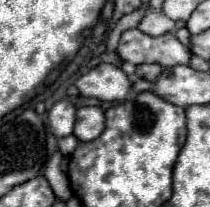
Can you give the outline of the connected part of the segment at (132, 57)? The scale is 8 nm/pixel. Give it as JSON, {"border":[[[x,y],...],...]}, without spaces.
{"border":[[[139,28],[125,30],[121,34],[117,54],[123,62],[131,64],[161,64],[161,66],[177,66],[189,64],[191,50],[183,46],[173,32],[163,36],[143,34]]]}

